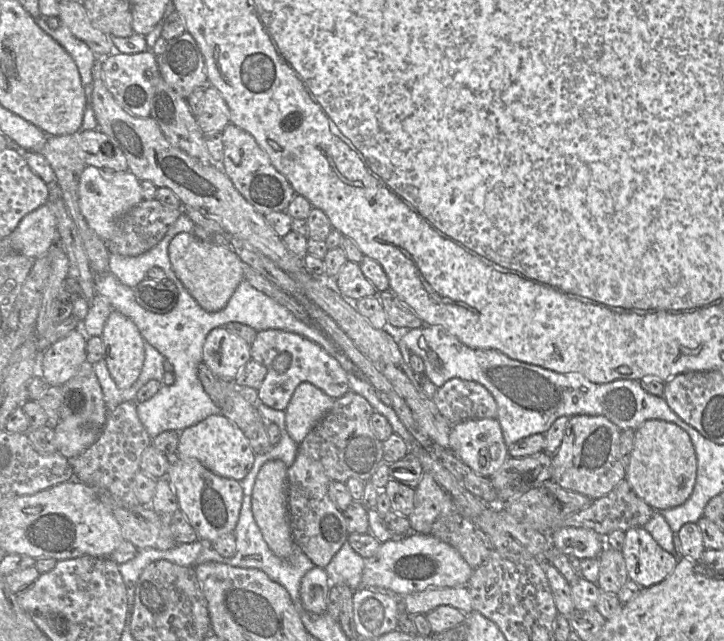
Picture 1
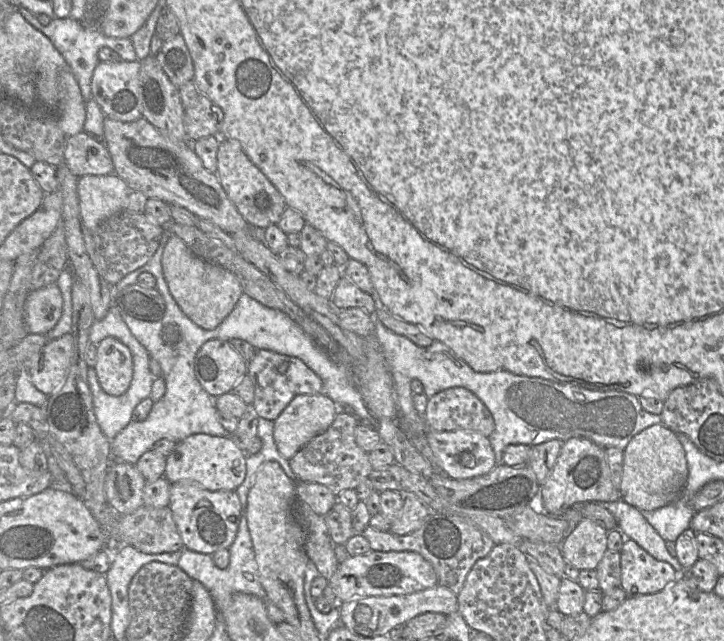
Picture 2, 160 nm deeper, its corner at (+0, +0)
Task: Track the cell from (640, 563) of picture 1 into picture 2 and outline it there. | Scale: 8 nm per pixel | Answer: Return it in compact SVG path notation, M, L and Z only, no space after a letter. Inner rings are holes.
M632 539L622 545L620 565L620 587L628 597L657 593L678 578L668 562L657 560Z

